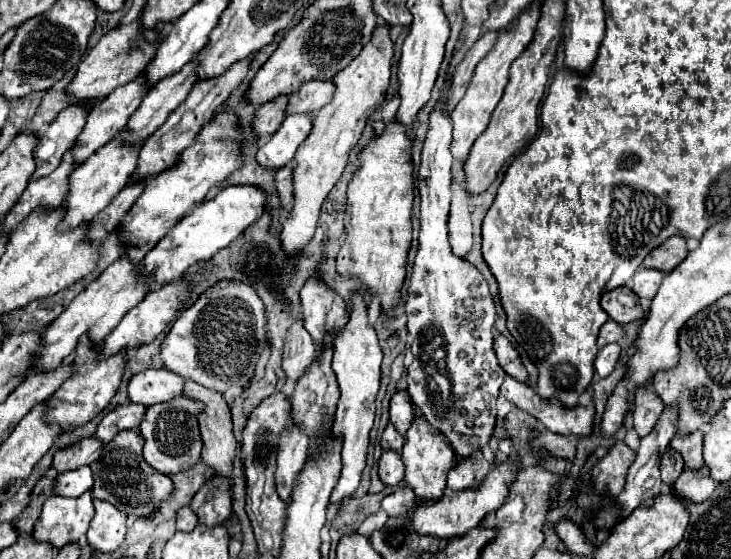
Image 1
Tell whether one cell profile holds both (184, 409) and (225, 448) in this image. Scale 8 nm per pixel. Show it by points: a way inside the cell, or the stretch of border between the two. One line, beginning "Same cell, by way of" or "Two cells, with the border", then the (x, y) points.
Two cells, with the border (182, 395), (189, 400), (204, 404), (204, 411), (199, 415), (200, 435), (202, 438), (200, 459)

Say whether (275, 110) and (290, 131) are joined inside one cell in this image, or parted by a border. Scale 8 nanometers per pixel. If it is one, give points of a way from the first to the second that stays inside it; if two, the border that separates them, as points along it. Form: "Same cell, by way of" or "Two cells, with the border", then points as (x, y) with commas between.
Two cells, with the border (260, 146), (265, 145), (268, 139), (277, 132), (286, 115)

